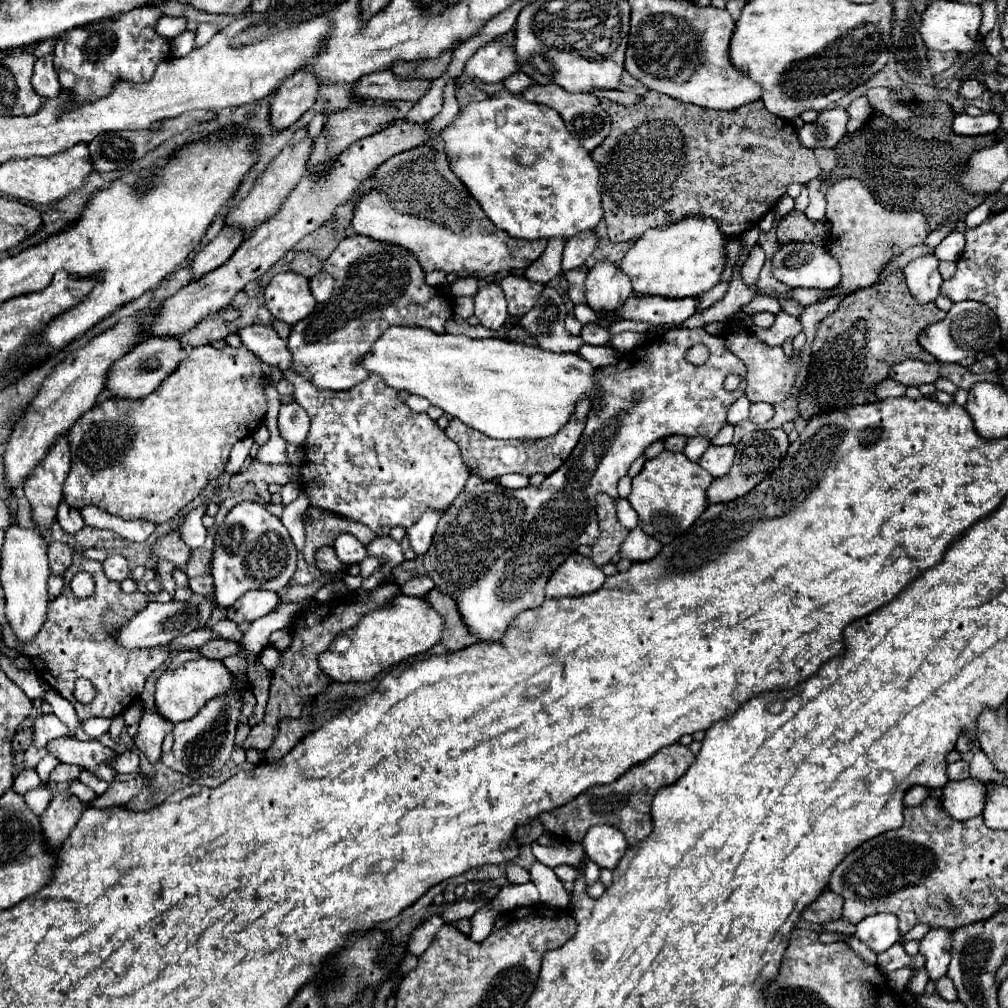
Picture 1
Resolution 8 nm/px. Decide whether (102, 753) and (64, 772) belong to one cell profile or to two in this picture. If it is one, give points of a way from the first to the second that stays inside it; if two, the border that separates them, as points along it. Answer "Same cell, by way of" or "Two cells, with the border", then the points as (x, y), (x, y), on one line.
Two cells, with the border (60, 763), (80, 765), (85, 770)

